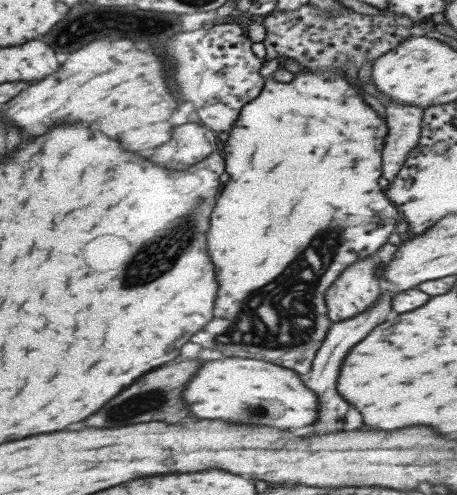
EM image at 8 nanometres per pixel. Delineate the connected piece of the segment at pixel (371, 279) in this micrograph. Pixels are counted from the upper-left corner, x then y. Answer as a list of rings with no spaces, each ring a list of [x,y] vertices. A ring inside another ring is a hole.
[[[371,258],[351,264],[339,278],[327,288],[325,304],[331,322],[353,318],[379,300],[377,264]]]

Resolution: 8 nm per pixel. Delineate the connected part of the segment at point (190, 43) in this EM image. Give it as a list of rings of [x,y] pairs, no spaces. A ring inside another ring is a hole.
[[[209,24],[191,32],[177,32],[163,46],[173,64],[169,76],[179,100],[183,98],[183,104],[191,102],[197,118],[213,132],[229,132],[241,108],[257,98],[265,86],[265,78],[259,74],[263,60],[251,52],[251,44],[239,24]]]

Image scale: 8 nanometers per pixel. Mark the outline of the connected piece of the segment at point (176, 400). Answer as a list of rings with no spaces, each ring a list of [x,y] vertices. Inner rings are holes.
[[[187,360],[179,364],[167,364],[159,366],[143,378],[137,378],[129,388],[117,394],[117,400],[111,398],[103,410],[97,410],[91,418],[85,420],[85,426],[93,428],[115,428],[115,426],[127,426],[127,424],[137,424],[137,422],[149,422],[149,420],[163,420],[163,422],[177,422],[189,414],[185,402],[181,400],[181,392],[185,384],[191,380],[191,376],[199,370],[203,360]],[[115,406],[117,406],[117,420],[115,420]]]

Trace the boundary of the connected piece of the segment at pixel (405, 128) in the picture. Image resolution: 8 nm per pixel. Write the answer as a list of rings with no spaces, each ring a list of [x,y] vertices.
[[[383,102],[385,104],[385,126],[387,126],[387,140],[381,154],[381,172],[383,178],[391,184],[401,170],[401,164],[405,162],[407,154],[415,148],[419,142],[421,132],[421,116],[423,110],[415,106],[403,106],[395,102]]]

